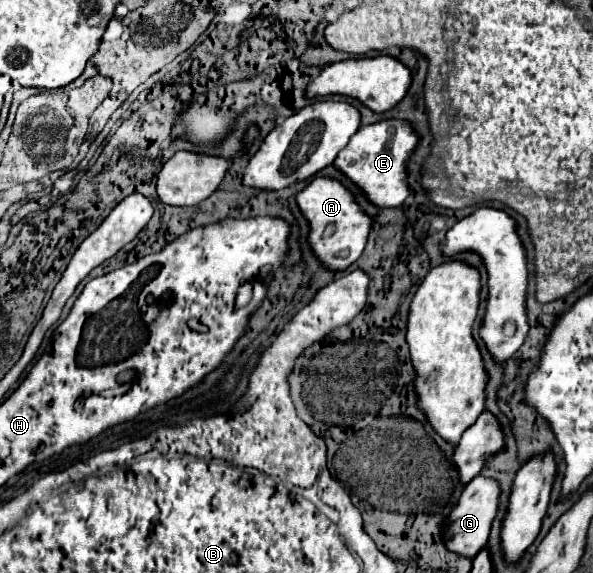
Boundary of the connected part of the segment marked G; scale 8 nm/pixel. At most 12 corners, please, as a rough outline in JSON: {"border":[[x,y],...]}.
{"border":[[472,479],[448,513],[446,549],[476,557],[498,509],[498,481]]}

